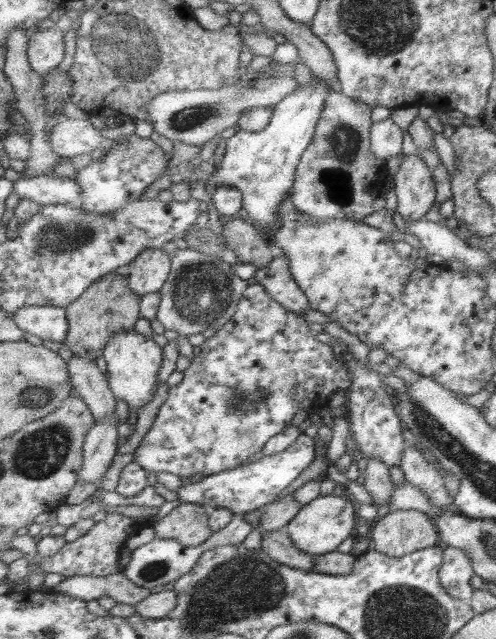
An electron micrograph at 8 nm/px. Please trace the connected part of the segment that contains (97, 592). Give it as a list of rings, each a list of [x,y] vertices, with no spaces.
[[[124,571],[109,577],[68,575],[57,587],[62,593],[88,602],[111,596],[119,603],[132,606],[138,606],[152,594],[152,589],[140,586],[126,576]]]

